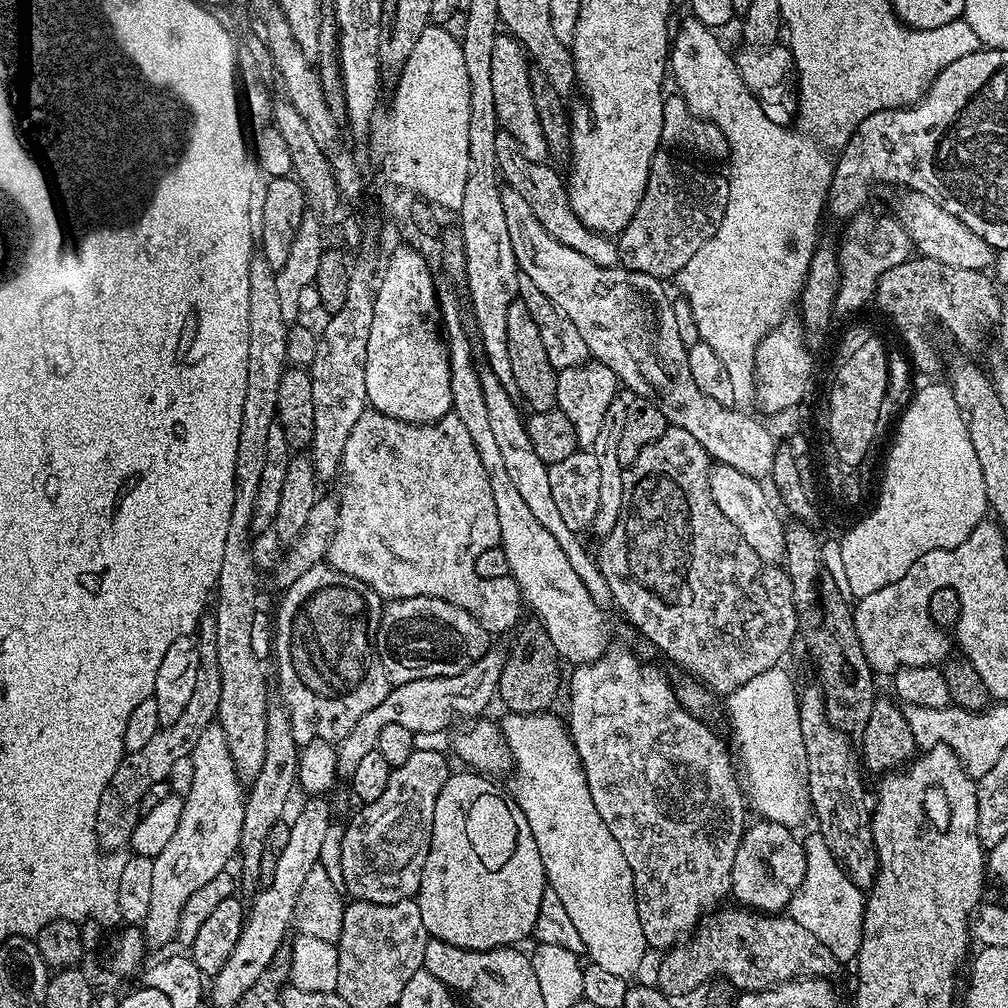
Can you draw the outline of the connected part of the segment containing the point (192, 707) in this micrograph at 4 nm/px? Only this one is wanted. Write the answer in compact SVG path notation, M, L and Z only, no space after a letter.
M205 614L200 617L198 637L200 636L200 676L194 679L194 694L190 694L190 702L186 702L186 710L182 710L182 718L178 722L161 727L160 731L142 746L142 750L127 753L120 761L118 770L114 770L114 778L106 786L102 798L98 802L96 815L96 837L100 847L105 850L128 848L132 842L134 826L140 821L142 807L140 803L144 795L155 784L160 784L172 772L172 767L180 759L191 753L192 747L200 740L202 730L217 719L222 698L222 678L218 674L218 658L216 657L216 617Z

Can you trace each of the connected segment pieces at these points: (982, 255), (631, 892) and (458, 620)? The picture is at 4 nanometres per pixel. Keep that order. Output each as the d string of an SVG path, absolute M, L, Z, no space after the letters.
M904 190L901 193L896 200L894 215L912 240L913 249L920 256L934 258L938 262L946 262L946 266L962 270L983 272L993 267L994 250L988 245L986 238L974 234L974 230L970 230L970 226L966 226L966 222L962 222L954 214L942 210L942 206L938 206L938 202L926 198L926 194L911 190Z
M551 711L532 712L528 716L522 715L521 712L508 712L504 714L501 720L498 720L498 727L504 738L504 744L508 749L508 755L514 765L514 770L516 766L516 796L514 795L514 803L522 810L522 814L526 814L526 822L530 822L530 830L534 834L534 842L538 842L538 854L542 854L542 866L544 867L547 887L552 888L555 894L558 894L559 901L566 906L566 911L570 914L571 921L574 922L579 937L585 943L587 959L593 964L603 966L609 974L632 978L632 975L639 970L640 963L644 960L644 952L647 953L649 947L646 938L642 934L642 922L638 922L636 887L634 886L634 878L630 874L630 862L626 862L626 854L622 854L622 846L618 846L618 838L614 838L614 834L610 834L610 826L606 826L606 822L602 822L602 814L598 814L598 806L594 806L594 798L590 798L590 786L586 782L584 767L578 758L576 747L565 721L561 717L559 720L558 717L552 715Z
M415 596L401 600L387 601L380 610L380 625L376 627L376 652L380 661L388 671L393 685L414 682L422 678L435 676L453 676L466 670L474 662L483 658L490 647L489 633L462 606L454 606L454 602L446 602L433 596Z

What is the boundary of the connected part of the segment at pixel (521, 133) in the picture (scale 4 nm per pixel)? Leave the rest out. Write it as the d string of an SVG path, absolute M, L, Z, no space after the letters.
M507 34L497 35L494 52L490 54L490 79L494 90L494 110L499 127L511 134L518 142L522 154L530 162L545 163L549 159L546 134L538 123L538 110L534 110L534 94L530 94L532 72L530 62L520 43Z

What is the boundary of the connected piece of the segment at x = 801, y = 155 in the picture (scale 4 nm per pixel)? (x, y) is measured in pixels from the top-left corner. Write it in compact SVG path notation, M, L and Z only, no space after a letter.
M687 18L680 24L680 29L675 29L674 39L670 44L670 76L676 79L675 91L686 102L686 106L690 106L690 110L694 114L698 114L698 118L714 122L722 130L722 134L726 134L726 142L728 143L728 151L730 153L730 165L732 169L726 172L728 178L728 198L726 206L726 214L722 214L722 222L718 226L718 230L714 230L714 238L710 238L710 242L706 242L694 254L693 258L688 261L685 267L676 275L676 282L682 290L683 299L687 300L693 312L693 318L696 322L697 332L699 332L700 340L704 341L708 336L720 336L724 338L724 350L726 354L721 360L726 360L726 374L730 374L730 384L734 386L734 405L748 406L744 404L752 404L756 398L756 351L760 345L760 341L764 340L769 332L785 319L788 307L793 304L799 297L801 288L804 287L804 280L808 277L808 267L812 261L812 256L816 253L818 241L816 235L820 232L820 215L825 215L826 205L828 203L828 191L832 185L832 169L833 161L828 160L826 153L820 149L820 144L812 136L807 136L804 132L795 132L795 127L775 124L770 122L770 118L766 118L766 114L762 114L762 106L758 103L748 87L742 82L742 78L738 74L736 65L731 55L724 53L724 48L720 45L720 40L713 29L707 28L702 22L698 22L694 18Z

